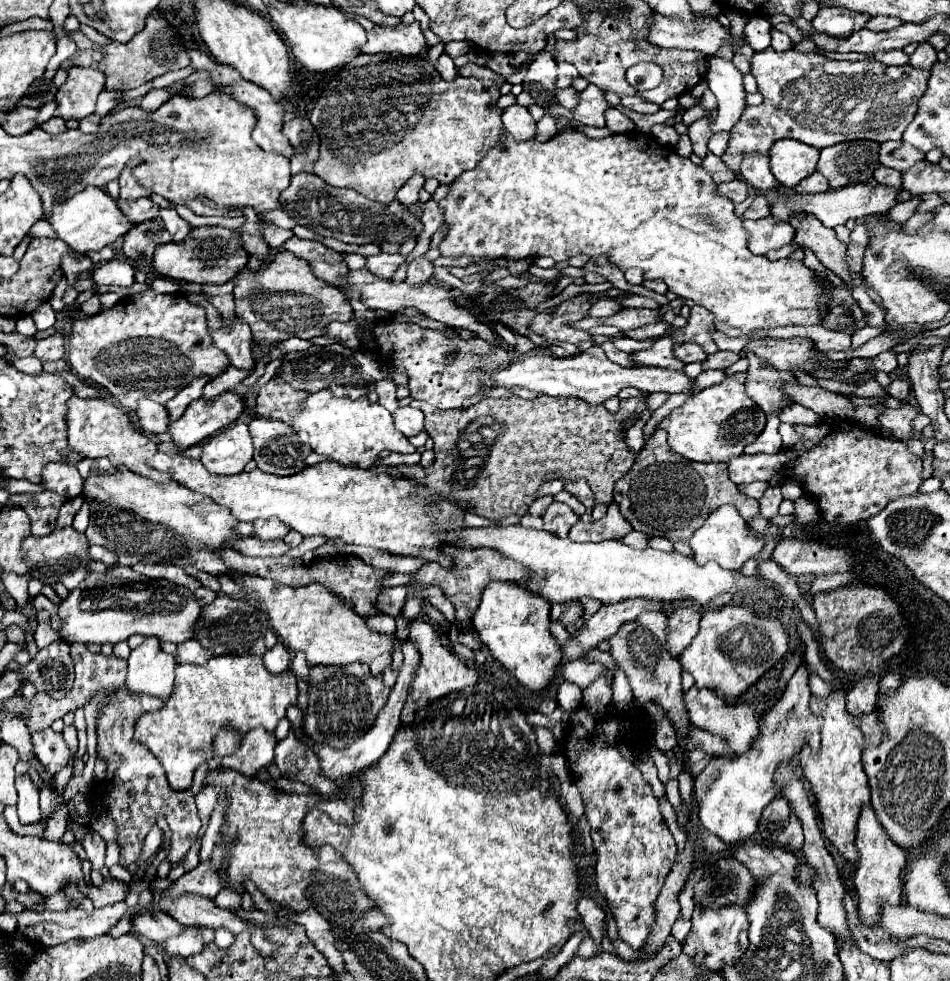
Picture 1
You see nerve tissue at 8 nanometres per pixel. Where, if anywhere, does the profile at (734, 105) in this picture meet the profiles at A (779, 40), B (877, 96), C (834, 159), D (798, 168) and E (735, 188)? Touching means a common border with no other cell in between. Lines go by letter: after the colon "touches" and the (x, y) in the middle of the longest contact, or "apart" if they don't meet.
A: apart
B: touches (739, 119)
C: apart
D: apart
E: apart

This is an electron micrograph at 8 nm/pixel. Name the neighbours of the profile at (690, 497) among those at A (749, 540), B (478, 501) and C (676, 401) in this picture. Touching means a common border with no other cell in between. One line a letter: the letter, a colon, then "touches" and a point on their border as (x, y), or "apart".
A: touches (714, 511)
B: touches (619, 479)
C: touches (652, 432)

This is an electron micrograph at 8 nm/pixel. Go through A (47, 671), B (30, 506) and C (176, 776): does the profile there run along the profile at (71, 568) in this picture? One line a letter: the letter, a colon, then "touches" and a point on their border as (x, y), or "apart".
A: apart
B: touches (43, 535)
C: apart

